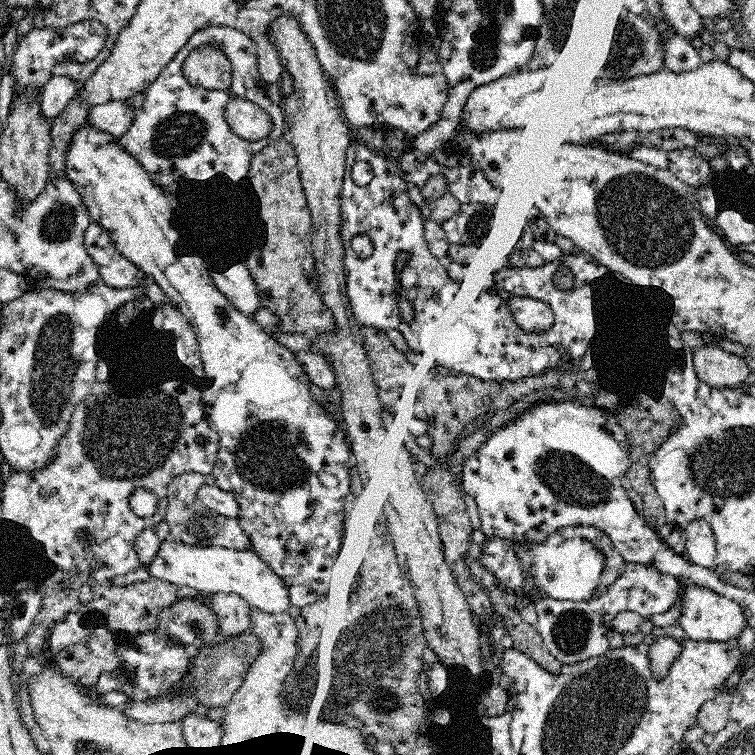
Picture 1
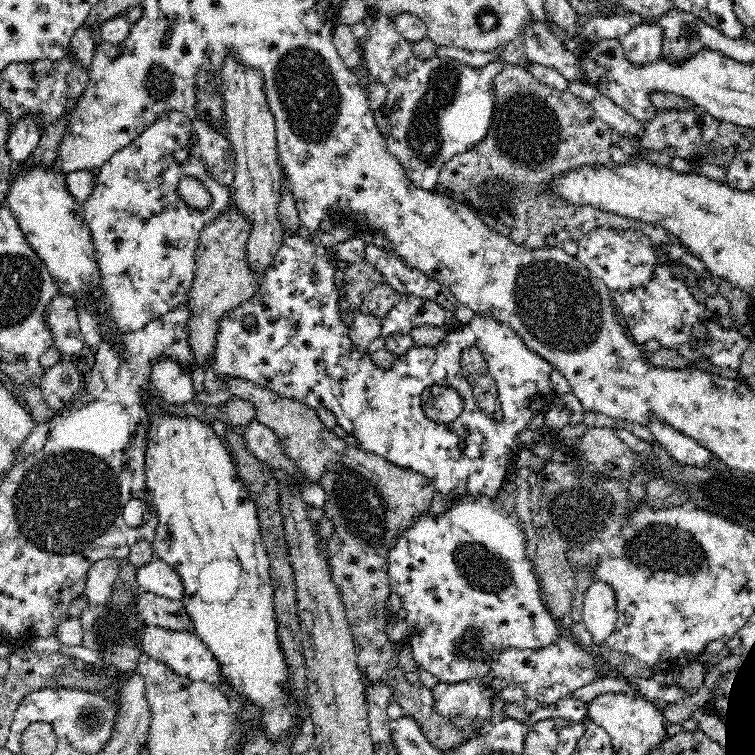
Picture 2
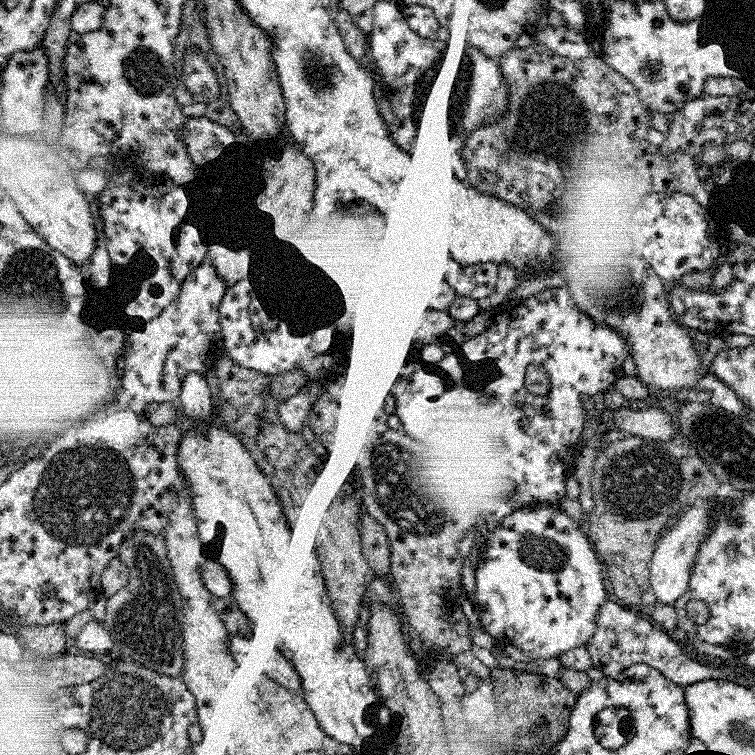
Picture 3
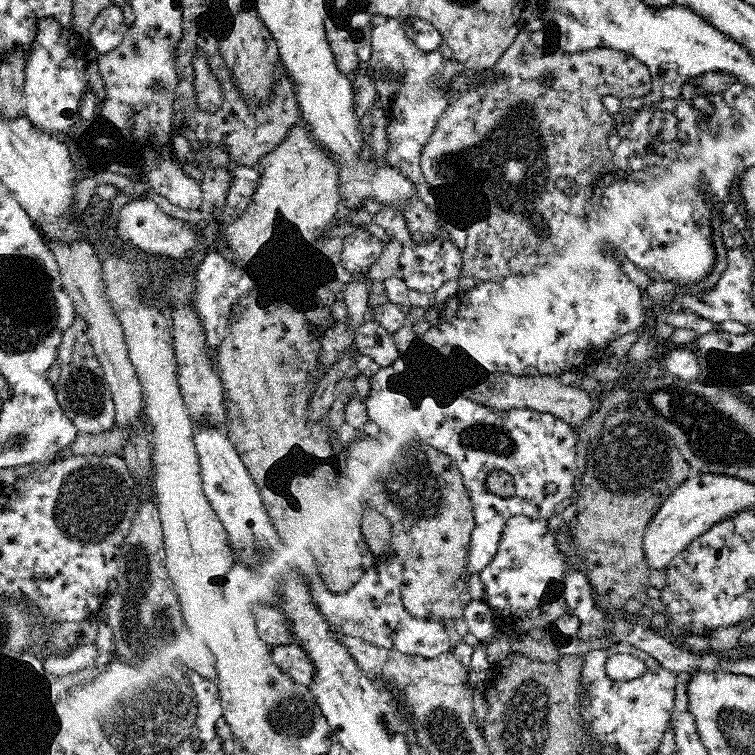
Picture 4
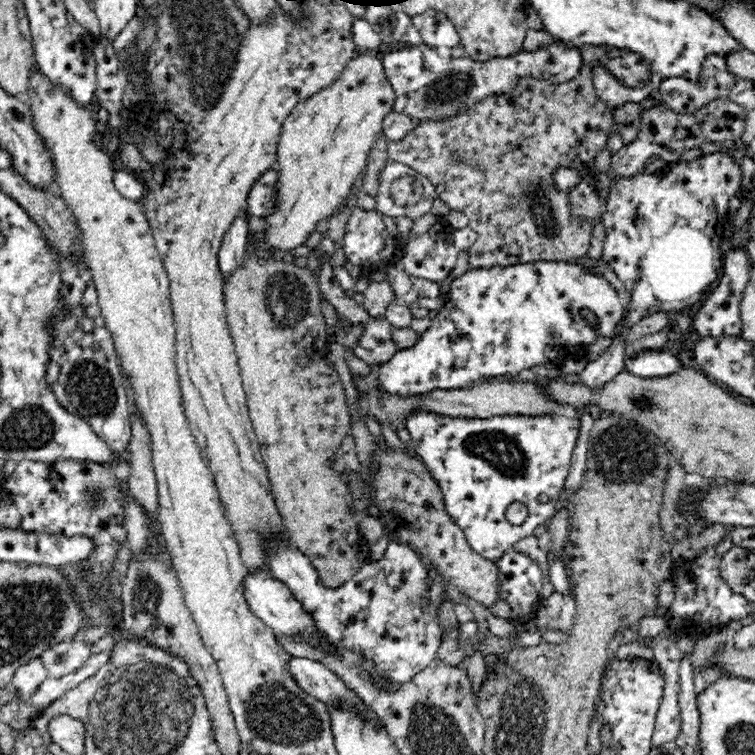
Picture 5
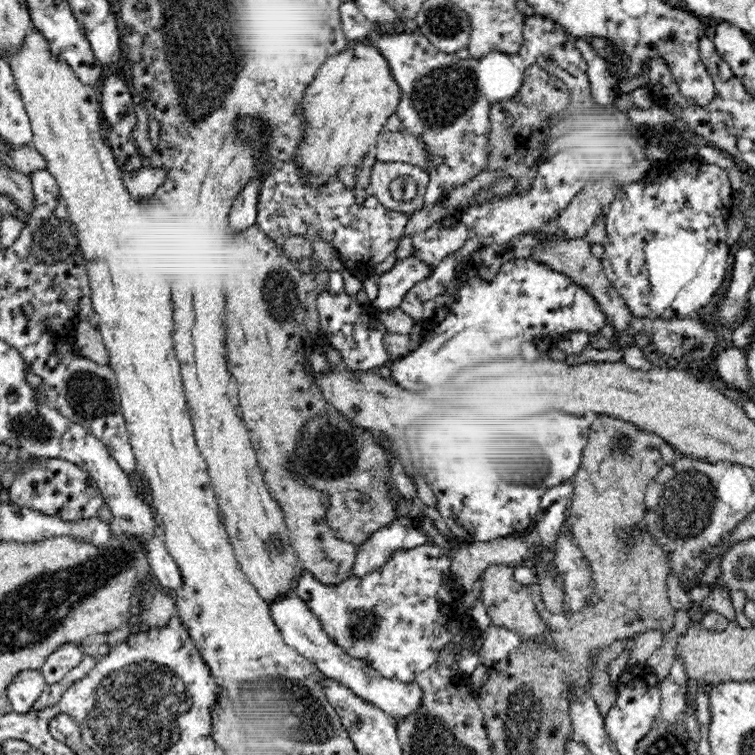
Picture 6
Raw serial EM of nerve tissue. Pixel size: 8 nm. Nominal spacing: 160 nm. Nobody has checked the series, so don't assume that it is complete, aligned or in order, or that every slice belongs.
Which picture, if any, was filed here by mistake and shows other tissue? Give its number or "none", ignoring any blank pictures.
none

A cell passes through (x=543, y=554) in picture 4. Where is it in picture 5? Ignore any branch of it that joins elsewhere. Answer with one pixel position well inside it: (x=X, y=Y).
(x=520, y=576)

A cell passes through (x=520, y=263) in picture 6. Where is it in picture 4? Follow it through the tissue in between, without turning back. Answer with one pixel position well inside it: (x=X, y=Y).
(x=552, y=314)

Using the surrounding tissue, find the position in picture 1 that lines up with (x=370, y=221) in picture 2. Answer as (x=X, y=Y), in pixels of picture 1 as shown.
(x=421, y=134)

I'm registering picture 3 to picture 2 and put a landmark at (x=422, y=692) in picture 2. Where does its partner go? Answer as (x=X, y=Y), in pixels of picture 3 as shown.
(x=494, y=679)

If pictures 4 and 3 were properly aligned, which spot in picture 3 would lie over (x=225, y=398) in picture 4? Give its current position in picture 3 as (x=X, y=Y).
(x=219, y=387)

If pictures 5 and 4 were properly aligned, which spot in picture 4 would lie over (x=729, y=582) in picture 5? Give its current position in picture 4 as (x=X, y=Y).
(x=736, y=575)

